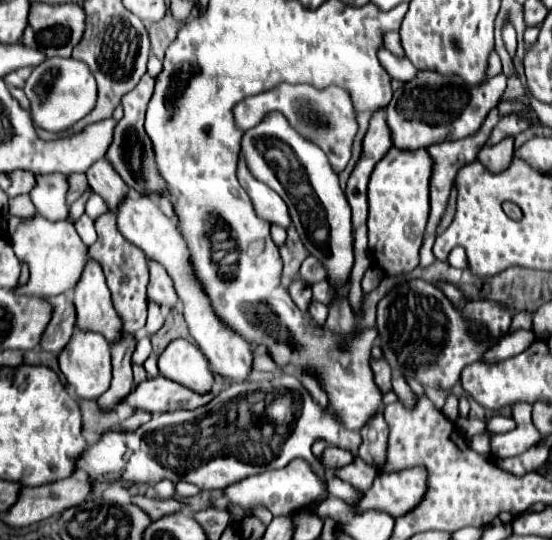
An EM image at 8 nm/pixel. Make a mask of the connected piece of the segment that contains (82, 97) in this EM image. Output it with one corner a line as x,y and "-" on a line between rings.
53,57
45,59
33,69
31,77
27,79
25,93
31,101
31,115
35,125
47,131
63,131
75,125
95,107
97,85
93,73
87,69
87,65
83,65
83,61
75,61
73,57

